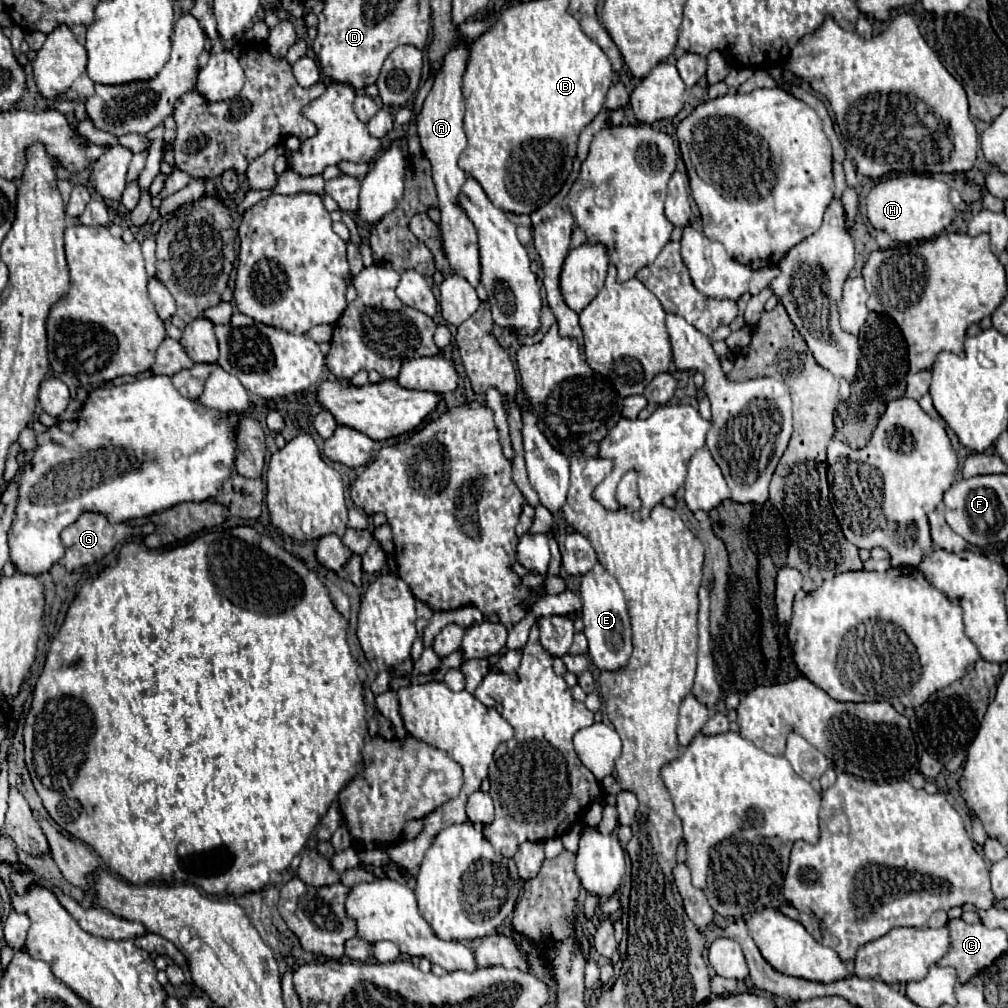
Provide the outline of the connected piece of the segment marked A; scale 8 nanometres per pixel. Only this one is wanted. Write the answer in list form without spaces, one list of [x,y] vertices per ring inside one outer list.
[[[457,47],[447,53],[441,71],[435,77],[433,89],[429,91],[419,115],[417,115],[417,137],[421,139],[423,153],[431,161],[433,167],[433,183],[437,187],[439,197],[439,211],[441,211],[441,233],[443,233],[443,249],[449,259],[449,265],[455,269],[457,275],[465,277],[473,287],[481,279],[481,263],[479,263],[479,241],[475,225],[467,219],[461,203],[459,193],[463,183],[467,181],[465,171],[457,165],[461,151],[467,147],[467,139],[463,133],[463,95],[461,95],[461,77],[467,65],[469,49]]]

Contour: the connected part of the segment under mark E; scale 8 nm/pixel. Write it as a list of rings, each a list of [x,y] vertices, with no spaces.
[[[597,563],[589,573],[583,575],[579,593],[583,601],[581,619],[585,623],[585,637],[589,641],[591,661],[601,671],[621,671],[629,663],[633,641],[631,641],[631,623],[625,607],[625,597],[617,579],[611,573],[607,573],[603,565]]]

